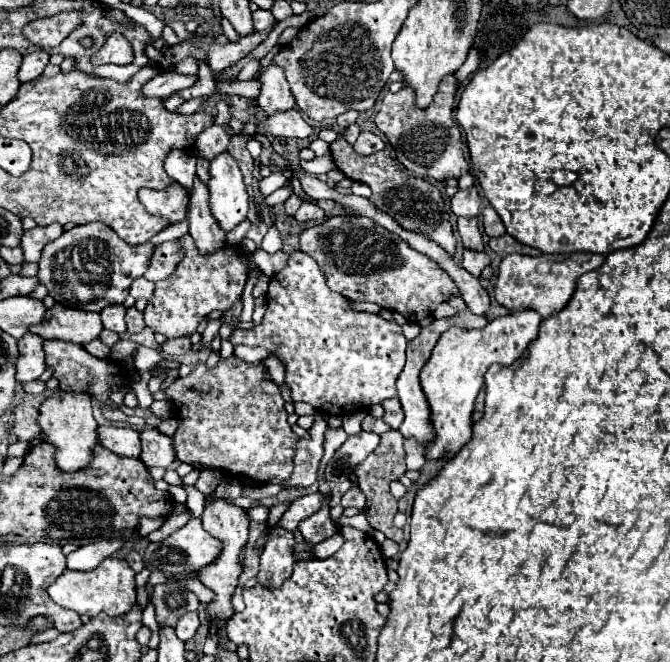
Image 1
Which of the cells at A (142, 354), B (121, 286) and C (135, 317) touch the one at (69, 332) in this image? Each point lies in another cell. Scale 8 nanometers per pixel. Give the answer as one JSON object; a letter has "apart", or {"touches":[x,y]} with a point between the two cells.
{"A":"apart","B":{"touches":[77,309]},"C":"apart"}

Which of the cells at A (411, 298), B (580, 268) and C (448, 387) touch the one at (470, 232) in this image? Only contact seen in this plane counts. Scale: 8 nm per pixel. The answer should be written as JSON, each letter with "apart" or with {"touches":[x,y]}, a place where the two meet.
{"A":"apart","B":"apart","C":"apart"}

